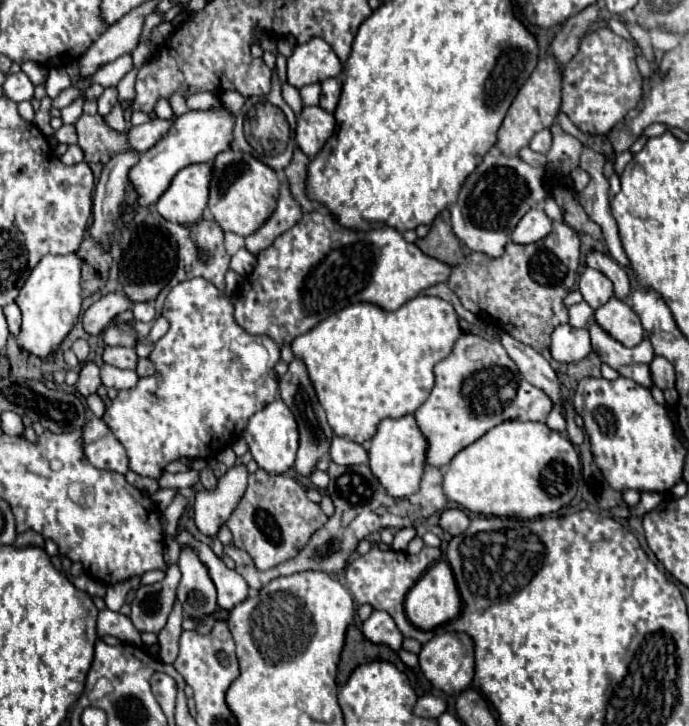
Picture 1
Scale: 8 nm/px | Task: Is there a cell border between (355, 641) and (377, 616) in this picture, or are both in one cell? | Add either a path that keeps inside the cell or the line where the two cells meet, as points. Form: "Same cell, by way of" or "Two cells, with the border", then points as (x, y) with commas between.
Two cells, with the border (361, 626), (362, 633), (370, 641), (372, 641), (372, 643), (388, 645), (388, 647), (391, 647), (394, 651), (398, 652)

